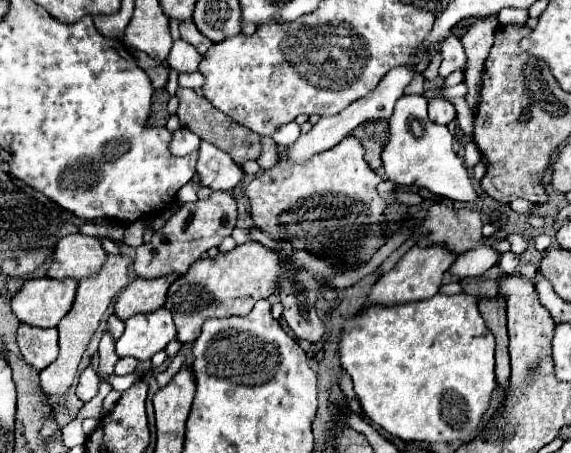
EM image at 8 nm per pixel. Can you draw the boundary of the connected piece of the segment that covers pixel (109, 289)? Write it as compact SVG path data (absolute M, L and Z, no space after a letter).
M124 252L106 254L106 262L102 264L102 270L98 270L98 274L94 274L94 278L84 278L82 282L78 282L74 306L70 308L70 314L66 314L66 318L62 318L62 322L56 326L58 334L60 334L60 354L50 366L46 366L40 372L40 384L50 398L58 400L72 386L76 372L78 372L78 364L82 360L82 354L84 354L92 334L96 332L104 312L112 304L112 298L118 296L120 290L128 284L128 266L130 266L130 258Z

